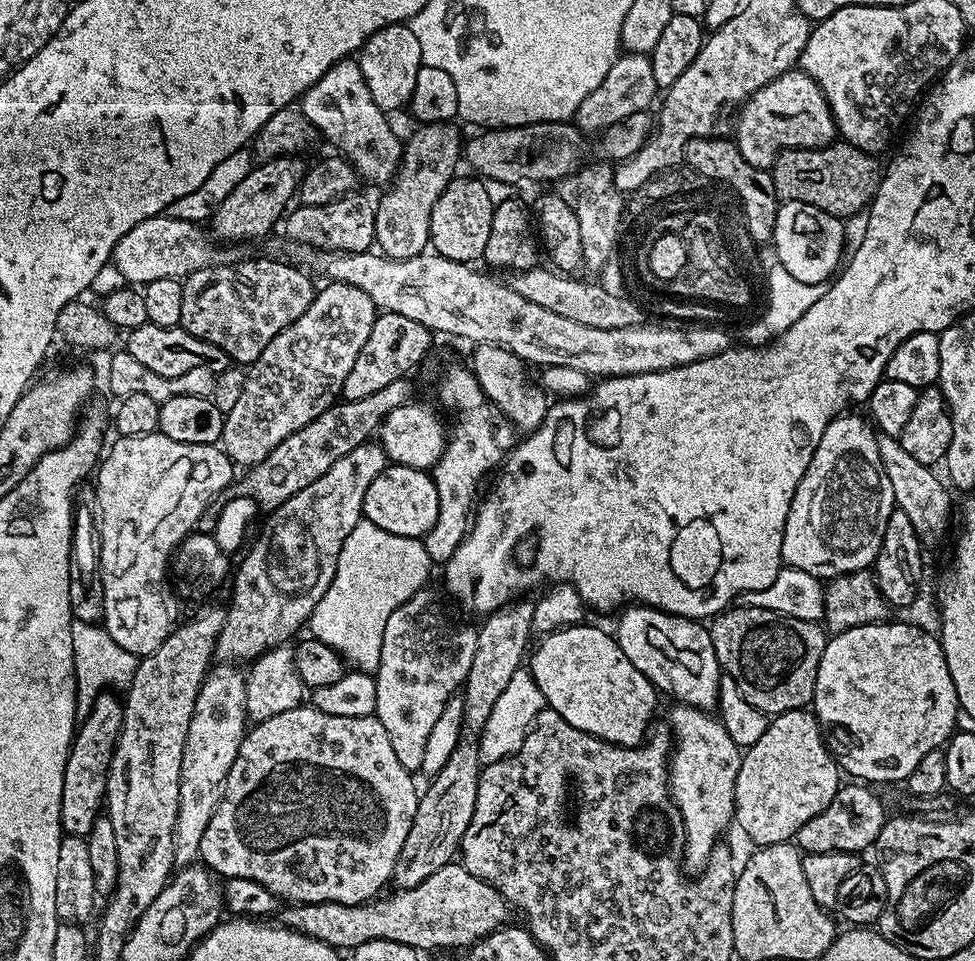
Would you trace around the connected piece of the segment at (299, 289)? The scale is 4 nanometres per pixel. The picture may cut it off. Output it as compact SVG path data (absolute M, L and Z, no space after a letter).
M244 260L241 264L224 264L221 268L219 268L219 266L203 268L202 270L189 274L183 281L183 285L182 318L180 319L179 327L185 328L190 334L194 334L194 338L202 338L206 342L218 346L218 350L222 350L228 355L229 361L235 362L240 366L252 365L266 349L266 346L270 345L275 335L282 333L282 330L285 330L285 328L290 326L296 319L301 318L318 291L317 285L312 285L311 278L308 277L302 269L295 268L292 264L283 264L280 260Z

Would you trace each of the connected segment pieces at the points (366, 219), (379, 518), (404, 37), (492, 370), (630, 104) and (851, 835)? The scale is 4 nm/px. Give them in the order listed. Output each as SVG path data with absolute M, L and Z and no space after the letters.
M360 195L338 196L335 200L318 206L305 204L293 207L283 217L282 229L290 239L297 240L300 244L309 244L320 252L367 252L376 239L376 210L373 201Z
M389 463L370 482L364 499L363 519L382 526L389 534L402 534L402 538L423 538L438 522L438 486L425 469Z
M407 23L391 24L370 34L368 41L360 47L358 63L362 78L366 78L366 86L370 86L370 98L374 98L385 114L393 114L411 101L414 81L422 67L421 58L422 46L418 46L418 38L414 38L414 30Z
M479 345L475 351L470 367L483 392L487 394L489 403L497 405L517 431L524 434L535 431L545 420L550 402L542 388L534 384L531 386L524 361L503 348L492 345Z
M642 52L621 54L617 56L614 66L610 66L610 74L606 74L606 78L602 78L598 90L594 90L594 94L586 94L586 102L582 102L582 106L578 106L574 124L581 133L600 134L605 128L610 127L611 124L622 122L630 114L649 111L657 99L656 95L658 96L658 89L654 82L651 59Z
M860 782L848 783L839 788L830 806L826 806L822 814L814 814L814 818L810 818L810 822L806 822L802 830L798 830L794 843L801 853L854 852L860 854L863 853L863 848L871 849L875 845L886 819L884 804L872 793L875 791L871 787Z

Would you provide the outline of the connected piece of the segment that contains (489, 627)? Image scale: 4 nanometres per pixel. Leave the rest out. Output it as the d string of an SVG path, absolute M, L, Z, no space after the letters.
M520 598L515 602L504 605L496 612L489 613L483 620L484 625L478 628L478 646L474 655L474 662L471 663L469 676L465 678L462 687L464 698L464 730L460 737L460 743L442 767L440 773L431 777L428 789L423 789L418 810L414 814L414 822L410 822L410 834L406 834L406 843L402 845L402 854L398 854L398 862L394 866L394 874L391 883L397 889L418 886L418 882L426 882L430 874L442 870L442 866L453 863L460 847L462 834L466 834L466 826L470 826L470 818L474 818L474 802L478 798L478 782L480 781L480 731L486 726L486 718L490 718L490 710L494 708L494 702L502 695L502 690L514 678L516 672L521 671L523 662L526 660L526 653L529 651L530 643L528 638L533 637L532 619L534 618L534 603L531 599Z

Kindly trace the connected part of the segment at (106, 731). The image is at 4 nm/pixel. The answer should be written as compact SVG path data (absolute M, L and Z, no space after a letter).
M106 691L94 702L90 714L83 717L68 749L66 774L62 778L61 829L69 836L87 836L94 830L94 822L102 814L106 801L108 763L116 749L120 731L124 725L124 705L115 700L111 691Z

